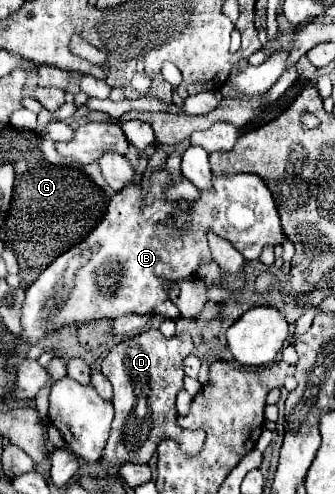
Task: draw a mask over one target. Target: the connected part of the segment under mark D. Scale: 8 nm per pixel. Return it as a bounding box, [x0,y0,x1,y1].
[102,329,205,471]

